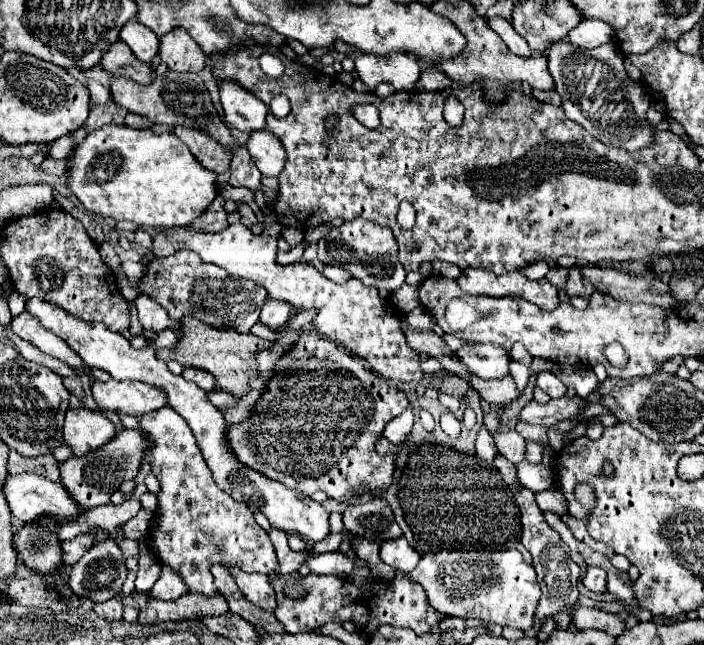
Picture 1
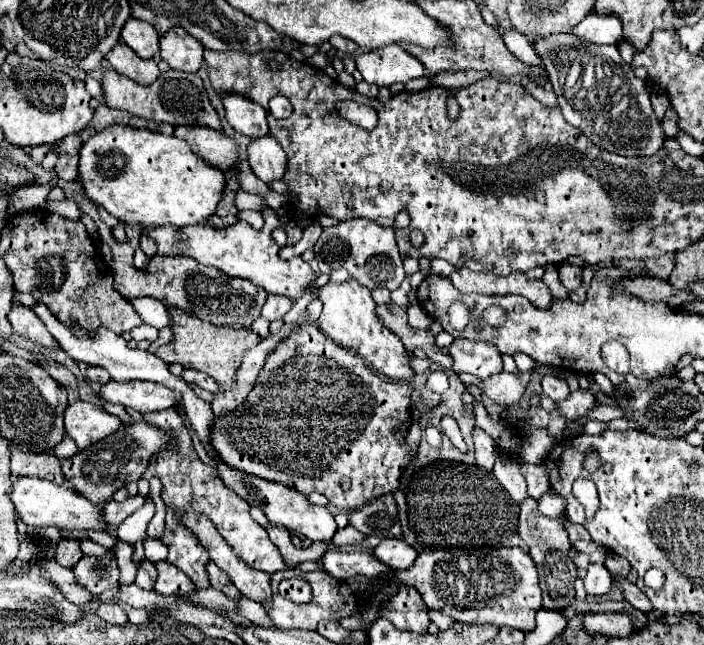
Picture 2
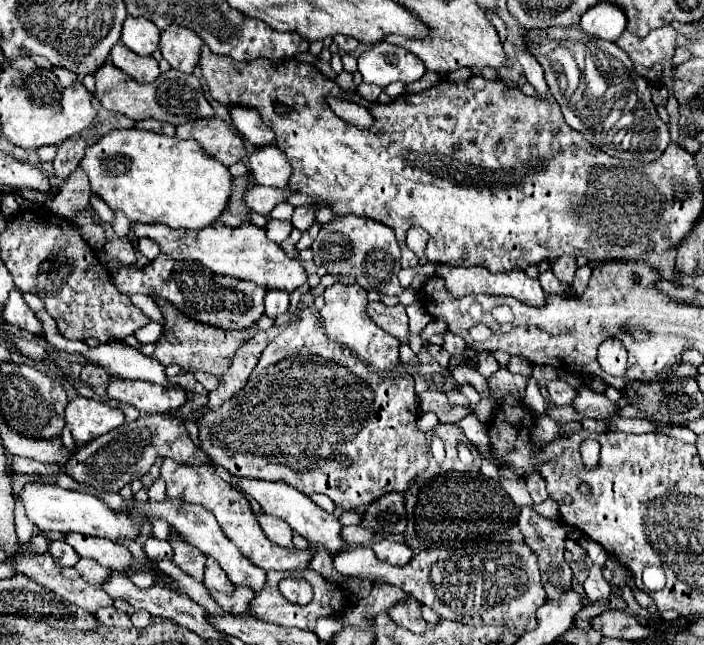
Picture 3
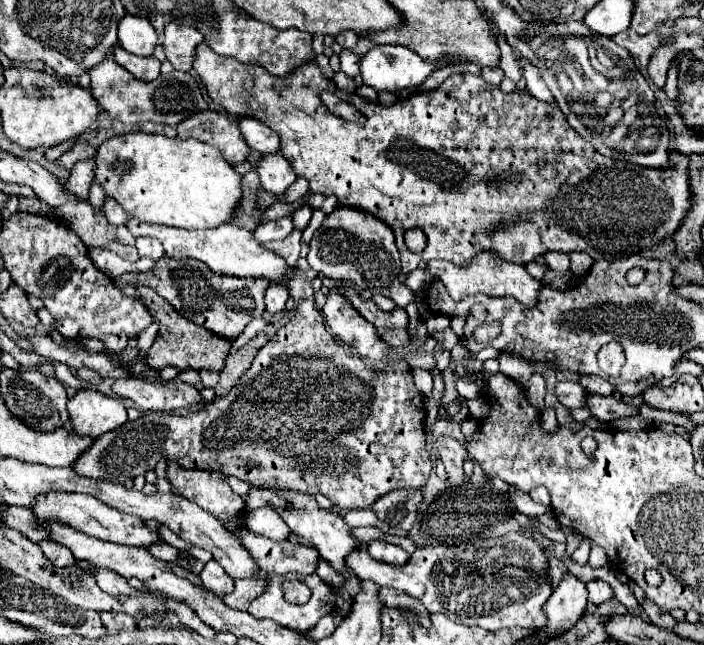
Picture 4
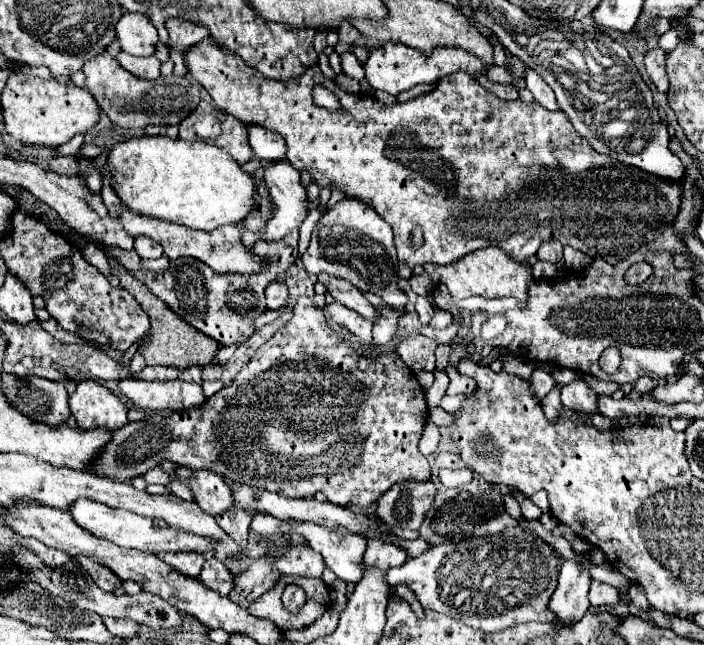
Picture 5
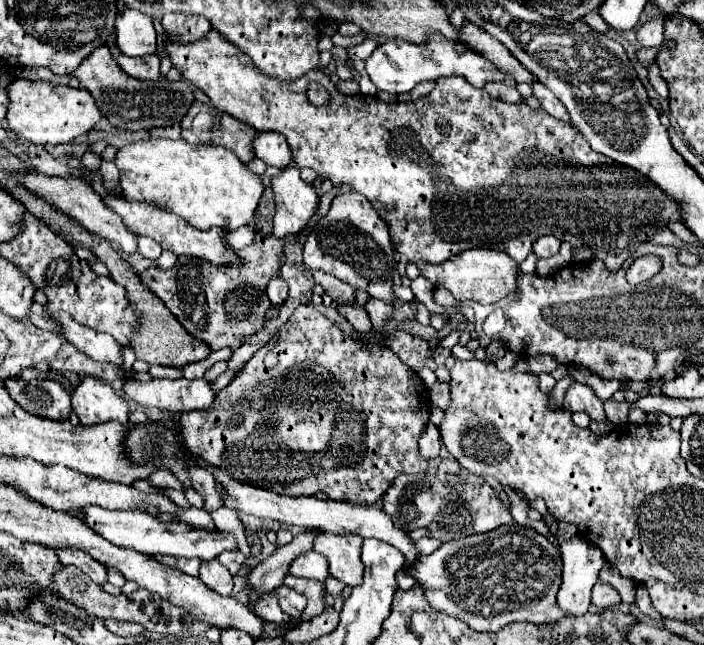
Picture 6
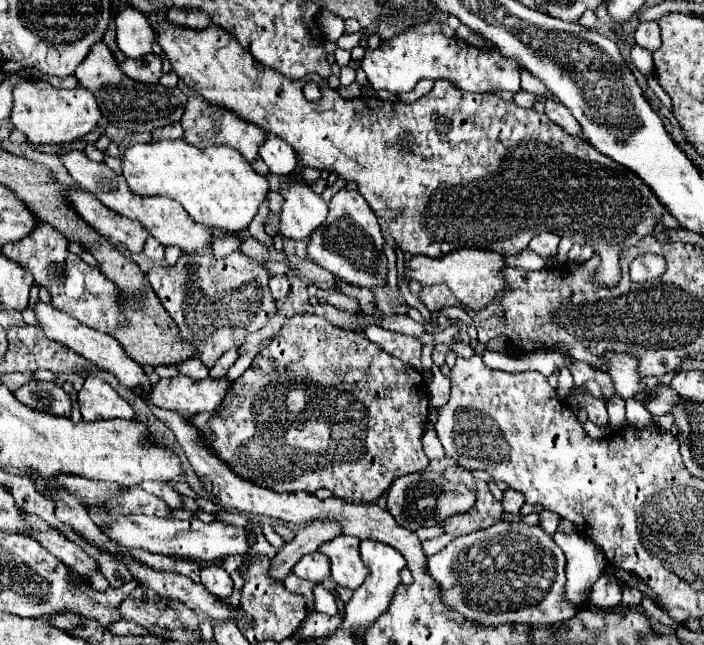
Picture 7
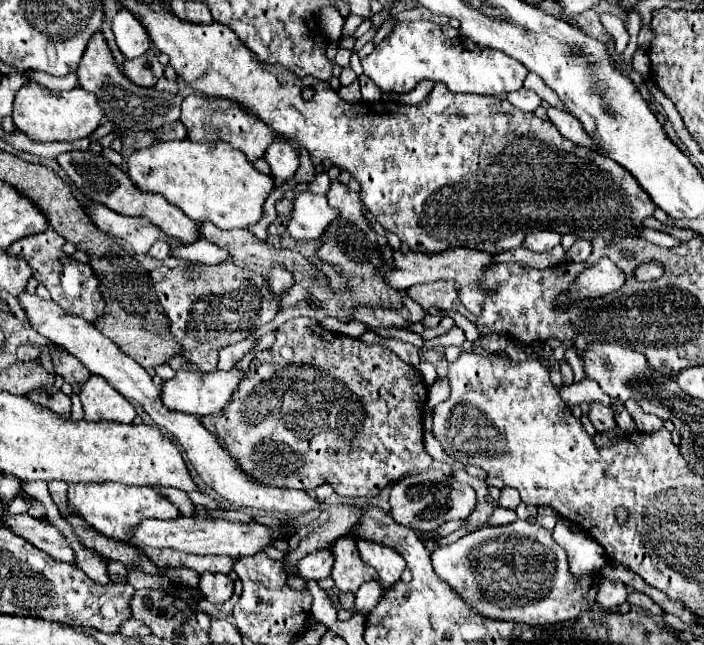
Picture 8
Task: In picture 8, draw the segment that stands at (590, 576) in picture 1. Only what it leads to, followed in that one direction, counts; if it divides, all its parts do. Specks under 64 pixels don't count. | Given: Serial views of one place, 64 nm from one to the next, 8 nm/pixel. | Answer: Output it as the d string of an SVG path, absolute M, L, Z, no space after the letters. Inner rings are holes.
M602 578L600 584L598 584L596 604L600 608L614 610L614 608L618 608L626 600L626 594L628 594L628 588L622 582L610 582L610 580Z

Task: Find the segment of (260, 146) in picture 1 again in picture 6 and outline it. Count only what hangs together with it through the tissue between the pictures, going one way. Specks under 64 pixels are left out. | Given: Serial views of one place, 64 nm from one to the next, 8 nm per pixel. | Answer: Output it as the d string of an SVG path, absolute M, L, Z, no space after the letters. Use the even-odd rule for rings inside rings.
M286 166L278 176L270 180L274 190L274 238L284 238L286 234L298 234L314 214L318 206L318 194L314 188L300 178L296 166Z

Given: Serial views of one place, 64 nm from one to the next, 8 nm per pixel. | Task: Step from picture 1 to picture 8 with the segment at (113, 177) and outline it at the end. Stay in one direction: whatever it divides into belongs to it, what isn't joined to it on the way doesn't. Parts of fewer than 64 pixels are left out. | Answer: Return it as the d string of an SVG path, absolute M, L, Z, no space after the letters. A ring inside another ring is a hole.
M190 140L158 142L150 148L134 150L126 162L126 168L128 168L128 172L126 172L128 178L136 184L138 190L162 194L168 202L182 208L184 214L190 216L192 220L214 222L222 230L248 228L250 224L256 224L256 220L262 218L262 204L274 188L272 176L258 172L240 150L236 150L224 142L212 142L212 144L198 144L198 142L190 142Z

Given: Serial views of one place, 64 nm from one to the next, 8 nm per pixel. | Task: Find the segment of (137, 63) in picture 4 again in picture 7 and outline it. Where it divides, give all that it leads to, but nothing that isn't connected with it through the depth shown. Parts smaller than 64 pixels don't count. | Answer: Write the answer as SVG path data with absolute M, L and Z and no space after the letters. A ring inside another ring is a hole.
M146 54L142 58L126 58L120 62L120 70L138 82L156 84L162 76L162 60L158 54Z

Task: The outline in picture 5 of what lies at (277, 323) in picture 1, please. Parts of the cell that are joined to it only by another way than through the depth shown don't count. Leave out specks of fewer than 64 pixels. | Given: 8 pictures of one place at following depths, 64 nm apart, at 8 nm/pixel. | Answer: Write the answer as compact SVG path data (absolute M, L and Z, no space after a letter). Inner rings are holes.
M272 282L266 288L266 308L268 310L280 310L286 304L288 298L288 286L284 282Z

